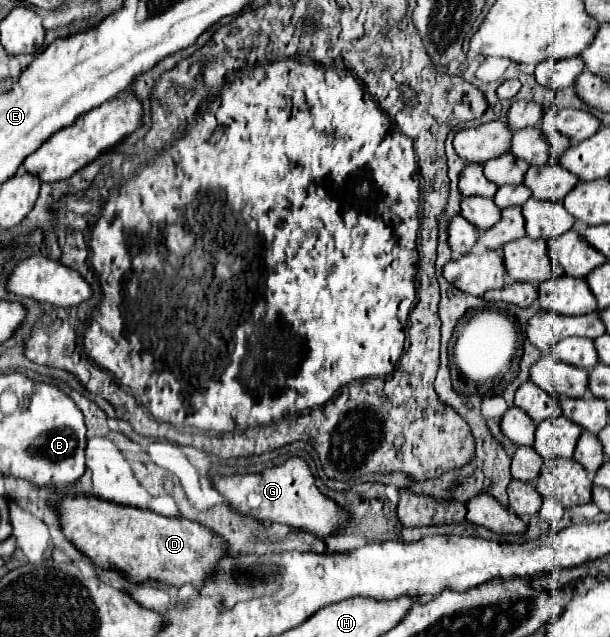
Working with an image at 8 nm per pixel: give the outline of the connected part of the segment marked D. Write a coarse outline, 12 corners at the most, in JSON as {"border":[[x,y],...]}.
{"border":[[97,497],[67,539],[129,583],[195,591],[229,555],[205,525]]}

